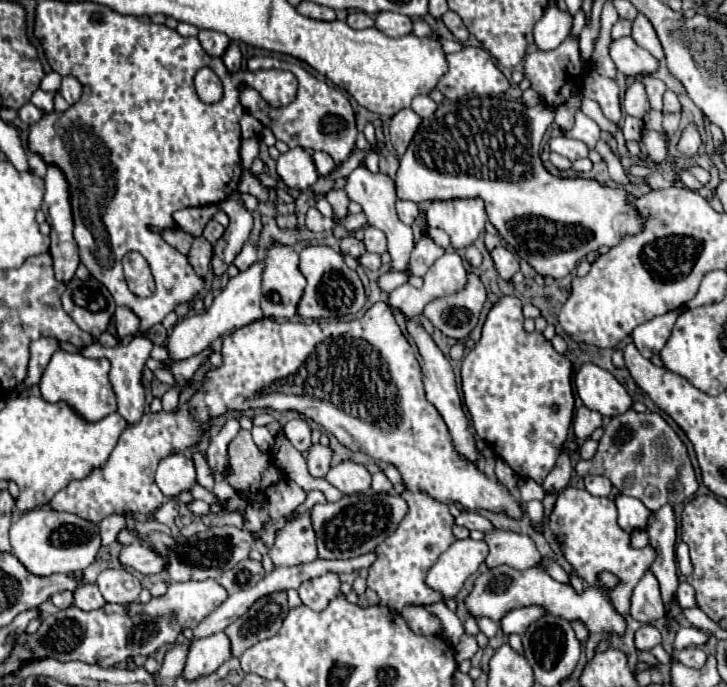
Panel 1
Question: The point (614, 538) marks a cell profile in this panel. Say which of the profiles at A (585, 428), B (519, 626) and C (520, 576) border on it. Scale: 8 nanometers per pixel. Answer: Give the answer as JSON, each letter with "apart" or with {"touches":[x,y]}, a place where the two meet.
{"A":"apart","B":"apart","C":{"touches":[608,589]}}

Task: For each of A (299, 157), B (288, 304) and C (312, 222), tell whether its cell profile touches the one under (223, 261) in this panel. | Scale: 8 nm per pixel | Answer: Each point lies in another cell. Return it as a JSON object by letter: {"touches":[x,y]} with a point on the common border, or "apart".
{"A":"apart","B":"apart","C":"apart"}

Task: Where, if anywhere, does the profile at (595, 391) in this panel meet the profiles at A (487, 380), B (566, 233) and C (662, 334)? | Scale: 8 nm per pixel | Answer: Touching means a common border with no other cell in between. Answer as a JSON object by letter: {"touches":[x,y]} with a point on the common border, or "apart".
{"A":{"touches":[572,379]},"B":"apart","C":"apart"}

